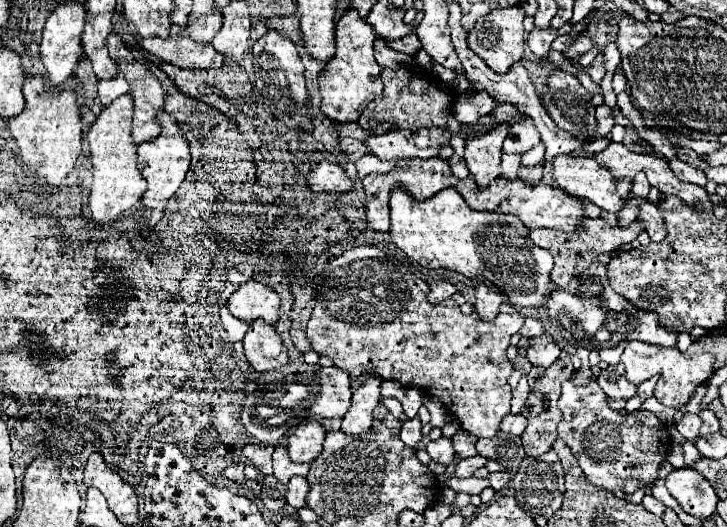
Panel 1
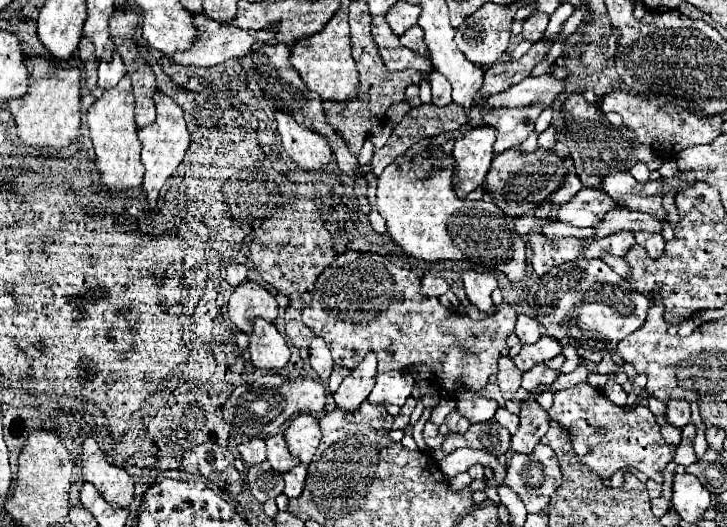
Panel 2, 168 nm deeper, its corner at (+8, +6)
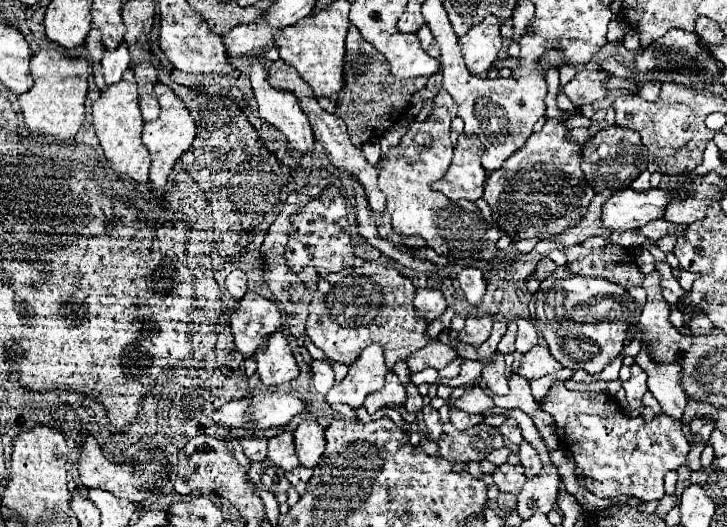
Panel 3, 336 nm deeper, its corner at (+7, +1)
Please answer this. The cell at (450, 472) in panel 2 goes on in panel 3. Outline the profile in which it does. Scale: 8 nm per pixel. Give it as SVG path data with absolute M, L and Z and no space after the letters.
M502 446L502 448L494 450L494 452L490 452L490 456L488 456L486 460L490 460L490 462L496 464L496 466L500 466L500 464L506 464L506 462L508 462L508 456L510 456L510 448Z

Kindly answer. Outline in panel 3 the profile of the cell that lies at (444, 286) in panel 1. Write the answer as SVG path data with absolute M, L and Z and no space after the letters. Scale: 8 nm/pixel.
M416 290L416 298L414 298L414 308L416 314L428 322L432 322L434 318L442 316L446 310L446 300L442 296L440 290Z

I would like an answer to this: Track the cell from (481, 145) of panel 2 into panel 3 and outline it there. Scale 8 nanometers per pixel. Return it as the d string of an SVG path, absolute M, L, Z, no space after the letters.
M458 136L458 144L454 146L454 158L448 168L448 172L442 176L442 180L432 184L432 190L438 190L446 194L452 202L466 198L466 200L478 200L484 192L484 180L486 172L480 164L482 156L482 142L478 136Z

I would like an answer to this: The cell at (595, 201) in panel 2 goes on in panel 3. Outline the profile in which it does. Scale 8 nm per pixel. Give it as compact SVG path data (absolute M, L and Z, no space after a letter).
M692 178L678 180L674 186L650 188L646 194L634 192L630 188L620 190L604 204L602 226L614 232L624 232L630 228L640 228L652 220L658 220L664 216L666 206L674 196L682 200L688 196L686 184L690 182Z

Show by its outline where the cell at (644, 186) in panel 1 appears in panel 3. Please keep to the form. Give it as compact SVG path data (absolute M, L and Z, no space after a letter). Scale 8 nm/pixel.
M642 172L642 174L630 184L630 188L632 188L634 192L648 192L648 190L650 190L650 172Z

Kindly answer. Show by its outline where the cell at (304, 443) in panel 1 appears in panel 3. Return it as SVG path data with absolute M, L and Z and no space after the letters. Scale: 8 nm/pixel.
M306 418L300 422L300 426L294 430L294 444L296 444L296 456L302 466L314 468L326 448L324 428L318 420Z

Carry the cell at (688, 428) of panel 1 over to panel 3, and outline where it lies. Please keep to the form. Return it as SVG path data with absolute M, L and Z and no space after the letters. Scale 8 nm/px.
M642 350L634 362L646 370L648 374L648 390L654 394L658 404L662 406L662 412L672 418L682 418L684 406L686 406L686 392L682 388L682 366L680 364L660 364L652 362L650 356Z

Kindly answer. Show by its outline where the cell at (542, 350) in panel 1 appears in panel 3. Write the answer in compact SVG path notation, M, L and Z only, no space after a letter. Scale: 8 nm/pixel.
M534 346L530 352L526 352L522 356L522 364L518 368L518 374L522 378L526 378L528 382L544 376L544 374L550 374L550 372L556 372L560 370L562 364L558 360L552 358L550 350L546 346Z

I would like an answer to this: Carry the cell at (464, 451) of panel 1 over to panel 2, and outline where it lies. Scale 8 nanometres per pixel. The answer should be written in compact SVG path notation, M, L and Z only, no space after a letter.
M451 411L451 413L447 415L445 423L447 423L449 431L453 431L453 433L461 433L461 435L463 435L463 433L469 429L467 419L465 419L465 417L461 417L457 411Z

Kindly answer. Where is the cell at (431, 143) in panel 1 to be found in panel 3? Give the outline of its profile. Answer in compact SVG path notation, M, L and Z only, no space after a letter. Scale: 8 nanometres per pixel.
M580 70L566 86L564 94L574 102L576 108L584 104L592 104L596 100L602 100L608 96L608 90L604 84L612 76L606 70Z

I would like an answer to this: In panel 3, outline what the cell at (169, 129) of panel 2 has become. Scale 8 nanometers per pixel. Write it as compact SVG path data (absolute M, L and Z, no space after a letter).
M156 84L156 94L160 100L160 116L152 122L144 124L144 132L142 132L142 140L148 146L150 154L152 154L152 166L150 166L150 182L152 182L152 190L156 196L162 196L162 192L166 190L168 184L168 176L174 168L174 164L178 162L178 158L192 146L194 136L196 136L196 126L194 120L188 112L188 108L182 104L182 100L164 84Z

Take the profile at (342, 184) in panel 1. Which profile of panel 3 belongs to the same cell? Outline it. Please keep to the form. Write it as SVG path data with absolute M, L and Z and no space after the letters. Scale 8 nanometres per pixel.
M254 58L250 62L250 82L252 82L254 98L258 104L258 114L266 120L266 124L274 124L274 128L278 128L278 132L282 132L282 136L286 136L286 140L290 140L290 148L294 144L294 148L298 148L298 152L306 152L306 148L310 148L310 144L318 144L318 142L314 139L312 128L308 124L304 112L298 106L296 96L286 90L278 90L278 88L270 86L266 78L268 78L268 74L266 74L262 58Z

